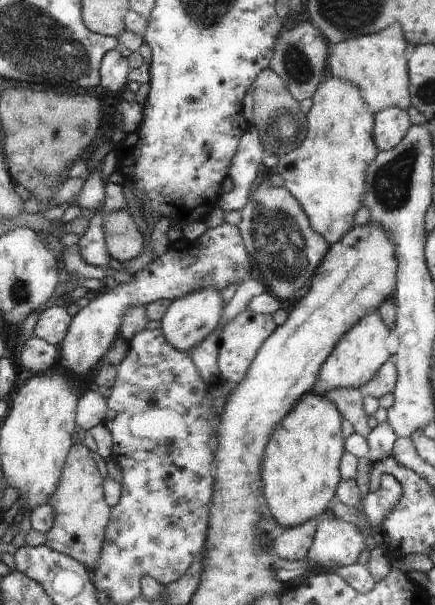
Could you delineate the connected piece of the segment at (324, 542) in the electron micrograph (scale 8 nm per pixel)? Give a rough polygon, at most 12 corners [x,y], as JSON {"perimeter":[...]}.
{"perimeter":[[324,515],[308,559],[351,566],[366,549],[352,522]]}

